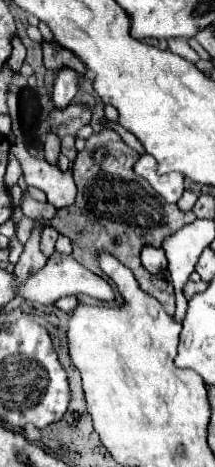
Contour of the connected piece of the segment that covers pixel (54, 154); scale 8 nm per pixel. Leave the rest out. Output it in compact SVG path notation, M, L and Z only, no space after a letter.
M47 133L45 141L43 141L43 153L45 153L47 163L57 165L57 159L61 155L61 139L55 133Z

